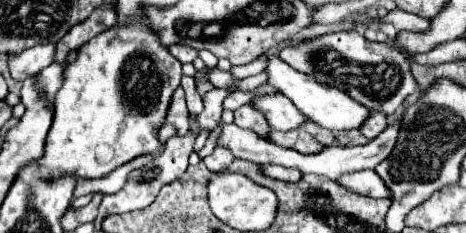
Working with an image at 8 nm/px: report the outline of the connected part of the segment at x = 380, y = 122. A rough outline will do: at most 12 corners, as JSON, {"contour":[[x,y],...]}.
{"contour":[[370,112],[360,134],[368,140],[376,138],[386,126],[386,116]]}

